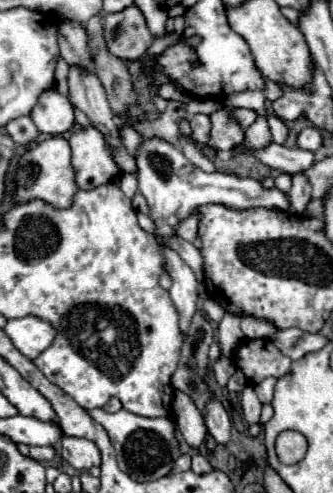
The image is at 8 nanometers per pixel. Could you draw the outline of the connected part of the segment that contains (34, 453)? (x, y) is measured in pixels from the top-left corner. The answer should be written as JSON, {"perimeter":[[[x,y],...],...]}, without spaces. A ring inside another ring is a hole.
{"perimeter":[[[19,444],[17,450],[23,454],[23,456],[29,456],[37,462],[45,462],[45,460],[51,460],[53,458],[53,448],[51,446],[41,446],[41,448],[35,448],[35,446],[25,446],[25,444]]]}

